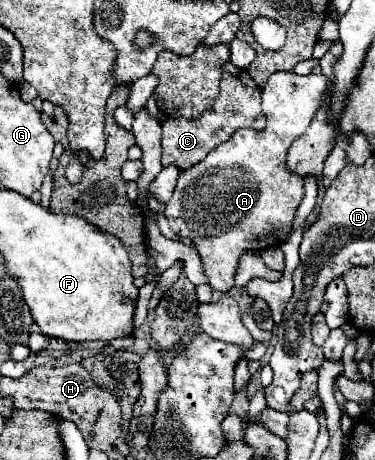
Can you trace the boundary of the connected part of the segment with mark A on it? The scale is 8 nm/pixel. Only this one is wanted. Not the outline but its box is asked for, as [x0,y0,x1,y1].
[164,72,328,288]

